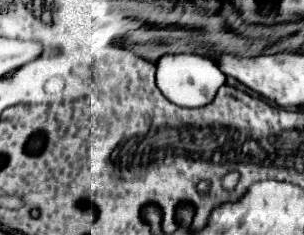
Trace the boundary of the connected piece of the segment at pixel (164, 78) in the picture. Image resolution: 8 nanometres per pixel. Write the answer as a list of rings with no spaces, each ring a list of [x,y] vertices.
[[[165,55],[157,61],[157,87],[175,105],[187,109],[201,109],[215,101],[219,87],[223,87],[227,77],[215,67],[209,57],[203,55]]]

